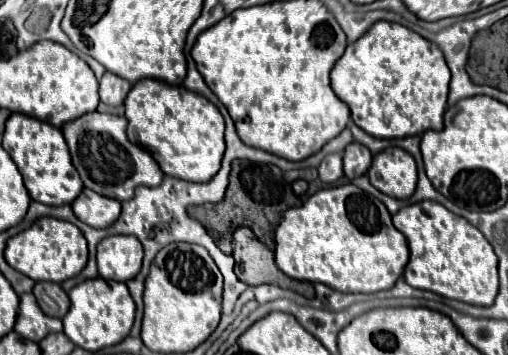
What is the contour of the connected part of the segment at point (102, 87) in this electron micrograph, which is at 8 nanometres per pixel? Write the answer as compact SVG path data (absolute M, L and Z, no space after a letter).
M105 73L103 79L99 81L99 95L105 105L113 105L113 107L123 105L129 89L131 89L131 83L113 73Z

